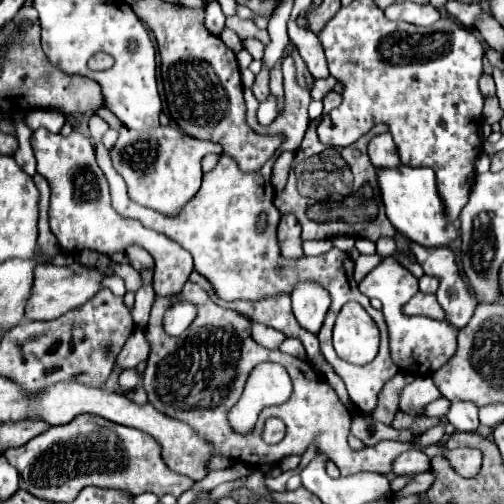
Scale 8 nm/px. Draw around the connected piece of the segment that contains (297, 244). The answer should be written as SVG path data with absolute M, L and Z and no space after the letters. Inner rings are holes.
M292 213L284 215L278 225L278 241L280 249L286 257L302 257L302 239L300 239L300 223Z

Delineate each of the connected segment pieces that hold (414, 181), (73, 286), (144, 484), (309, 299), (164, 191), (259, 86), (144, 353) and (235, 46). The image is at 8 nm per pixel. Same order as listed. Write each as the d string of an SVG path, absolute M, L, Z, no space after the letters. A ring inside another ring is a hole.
M400 165L396 169L378 167L376 179L386 209L386 217L402 235L424 247L446 247L458 237L456 227L448 223L444 217L442 199L436 193L436 177L430 167L408 167L408 165Z
M40 263L34 269L34 283L32 293L26 303L26 319L34 321L50 321L64 315L68 309L84 305L88 297L94 297L102 287L102 273L98 269L84 269L80 263L72 263L66 267L58 267L52 263Z
M78 415L68 425L52 425L26 445L4 451L4 457L18 469L20 489L44 501L72 501L88 485L116 489L128 495L148 491L158 499L164 495L178 499L194 483L190 477L174 473L164 465L160 445L146 433L106 421L98 415Z
M300 283L292 293L292 311L302 329L318 333L324 321L324 315L330 307L328 293L316 283Z
M158 125L146 131L134 131L128 127L120 129L118 141L110 149L114 169L124 177L128 185L128 195L132 201L160 211L164 215L176 215L180 209L196 195L202 179L202 157L208 153L218 153L220 147L212 141L202 141L188 137L184 131L170 125Z
M262 67L262 71L256 75L254 85L252 85L252 91L254 91L254 95L256 95L256 99L258 99L260 103L268 97L270 89L268 89L268 71L266 71L266 67Z
M134 331L132 337L126 341L124 349L118 353L116 357L116 367L120 369L132 369L136 367L140 361L146 361L148 359L148 341L146 341L146 335L142 331Z
M224 29L224 31L220 33L220 37L222 37L222 41L224 41L234 53L240 53L240 51L242 51L242 41L240 41L240 37L238 37L234 31Z

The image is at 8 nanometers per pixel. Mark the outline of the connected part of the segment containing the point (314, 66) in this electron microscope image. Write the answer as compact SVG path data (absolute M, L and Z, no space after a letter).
M288 21L288 35L290 41L296 43L298 53L302 55L308 71L314 75L314 79L324 79L328 77L328 67L326 67L326 57L324 57L324 49L320 45L320 39L308 31L296 25L296 21Z

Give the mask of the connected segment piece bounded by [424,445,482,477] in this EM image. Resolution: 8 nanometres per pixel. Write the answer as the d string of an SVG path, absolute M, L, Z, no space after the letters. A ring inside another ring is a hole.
M426 445L424 453L428 457L436 457L442 455L456 473L460 473L462 477L474 477L480 467L482 467L482 453L478 449L468 449L468 447L460 447L460 449L452 449L448 451L444 445Z

